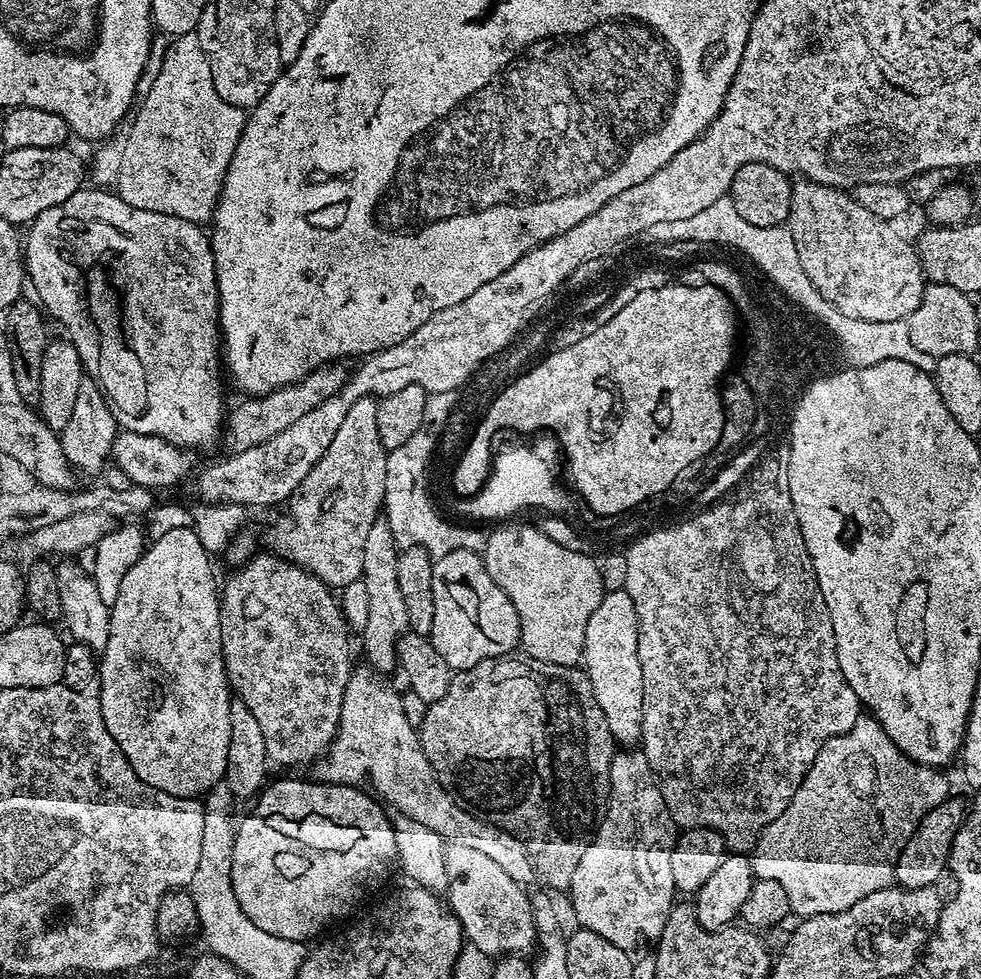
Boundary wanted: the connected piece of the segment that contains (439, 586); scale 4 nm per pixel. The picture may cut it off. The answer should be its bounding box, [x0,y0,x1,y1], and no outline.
[430,548,520,670]

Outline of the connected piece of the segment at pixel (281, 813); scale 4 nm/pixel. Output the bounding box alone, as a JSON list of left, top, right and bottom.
[232,780,397,942]

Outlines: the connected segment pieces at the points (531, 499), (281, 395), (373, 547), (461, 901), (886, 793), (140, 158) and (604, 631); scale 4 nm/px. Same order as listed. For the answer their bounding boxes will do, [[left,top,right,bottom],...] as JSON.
[[456,448,564,522],[222,362,350,454],[362,518,409,668],[444,843,538,958],[750,714,949,918],[114,34,246,225],[582,589,642,746]]

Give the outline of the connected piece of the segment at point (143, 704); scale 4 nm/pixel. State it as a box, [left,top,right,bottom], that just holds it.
[98,528,230,797]

